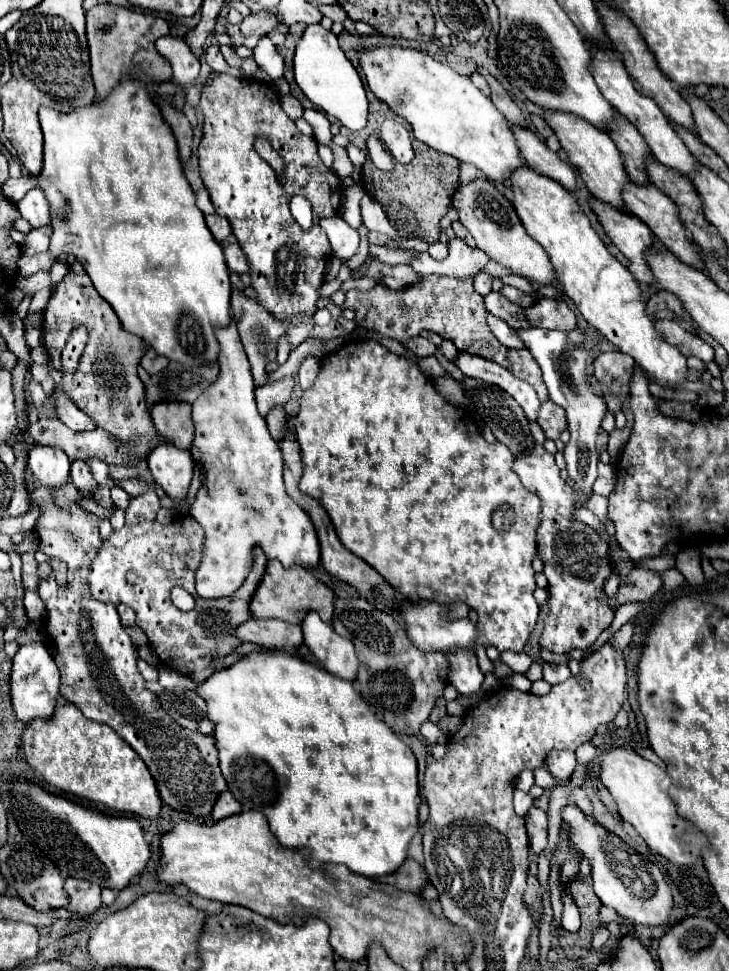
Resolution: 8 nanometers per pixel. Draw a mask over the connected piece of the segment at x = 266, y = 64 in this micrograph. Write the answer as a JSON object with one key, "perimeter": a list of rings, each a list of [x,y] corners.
{"perimeter":[[[265,37],[259,41],[259,45],[253,49],[253,57],[259,65],[259,69],[263,69],[265,73],[269,73],[269,77],[275,81],[279,77],[283,77],[283,59],[281,55],[275,51],[275,45]]]}

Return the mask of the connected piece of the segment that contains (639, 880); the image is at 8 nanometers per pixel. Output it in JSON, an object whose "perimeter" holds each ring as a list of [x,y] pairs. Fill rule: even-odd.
{"perimeter":[[[563,807],[563,821],[569,823],[569,841],[575,851],[591,861],[591,879],[599,901],[637,925],[665,927],[673,909],[673,895],[659,867],[633,851],[617,835],[605,831],[599,823],[591,823],[577,807]]]}

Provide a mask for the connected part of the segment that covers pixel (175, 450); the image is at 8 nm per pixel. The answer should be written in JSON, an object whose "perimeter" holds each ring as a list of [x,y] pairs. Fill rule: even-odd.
{"perimeter":[[[161,443],[149,453],[147,463],[155,483],[171,497],[173,509],[179,511],[183,505],[187,505],[187,493],[195,465],[191,453],[171,443]]]}

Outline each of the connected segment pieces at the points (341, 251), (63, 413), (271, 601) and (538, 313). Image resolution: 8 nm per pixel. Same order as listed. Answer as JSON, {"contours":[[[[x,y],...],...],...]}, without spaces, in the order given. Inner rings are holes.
{"contours":[[[[335,215],[335,217],[329,217],[329,219],[321,219],[319,225],[327,233],[335,257],[341,257],[341,259],[353,257],[359,251],[359,233],[355,229],[351,229],[343,221],[341,215]]],[[[59,393],[57,395],[57,417],[71,429],[71,431],[93,431],[95,429],[95,423],[85,415],[81,413],[73,403],[71,399],[67,399],[67,395]]],[[[279,561],[267,563],[263,581],[255,591],[255,597],[251,599],[251,615],[255,619],[281,619],[287,623],[301,623],[309,611],[317,611],[325,623],[331,623],[333,607],[335,607],[335,593],[325,583],[315,579],[309,569],[303,567],[283,569]]],[[[541,297],[539,301],[535,301],[533,307],[525,309],[525,313],[535,327],[543,329],[568,331],[577,325],[576,315],[569,309],[569,305],[557,299]]]]}

